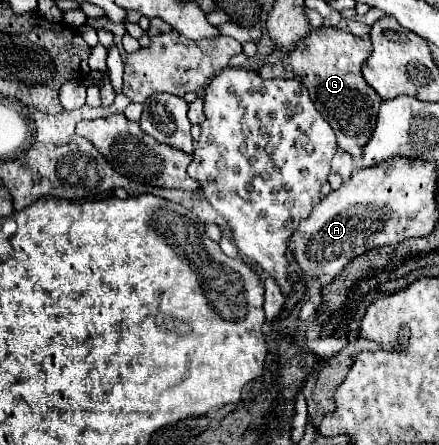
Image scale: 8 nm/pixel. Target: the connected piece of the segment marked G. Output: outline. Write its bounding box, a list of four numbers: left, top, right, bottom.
[296,28,382,158]

